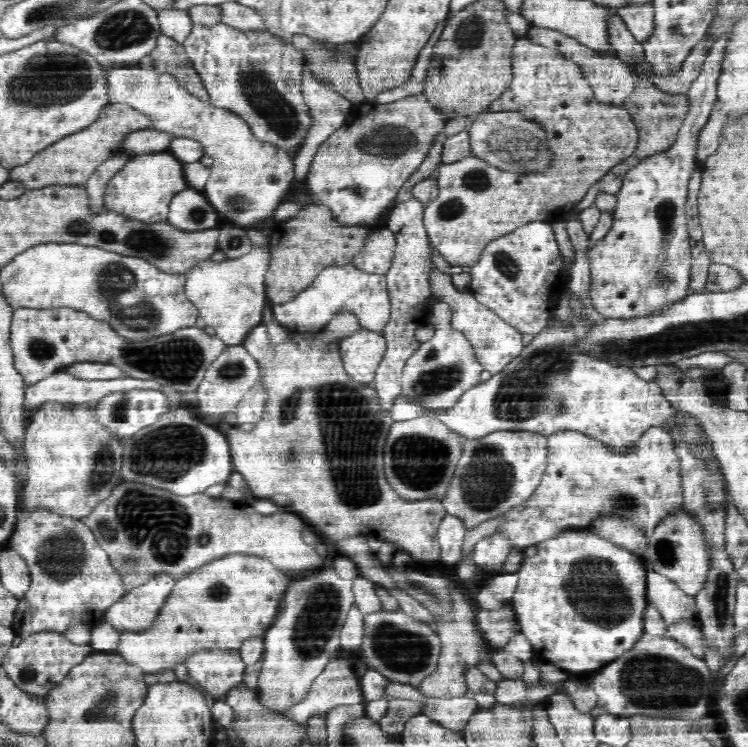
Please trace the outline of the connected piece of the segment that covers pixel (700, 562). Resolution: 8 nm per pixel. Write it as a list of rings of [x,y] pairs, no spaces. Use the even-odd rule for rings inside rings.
[[[682,506],[672,518],[666,518],[647,536],[647,546],[644,559],[649,570],[668,577],[690,596],[694,597],[702,590],[711,559],[708,558],[707,543],[703,540],[703,531],[700,530],[699,523],[690,515],[684,514]]]

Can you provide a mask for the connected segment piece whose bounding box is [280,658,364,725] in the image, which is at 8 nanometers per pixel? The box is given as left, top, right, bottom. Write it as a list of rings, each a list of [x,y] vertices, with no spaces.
[[[334,658],[324,668],[320,676],[316,678],[308,695],[299,703],[292,704],[290,708],[285,709],[280,715],[284,716],[284,719],[288,719],[288,721],[306,725],[312,716],[323,715],[326,717],[329,711],[337,706],[341,706],[341,704],[358,704],[359,702],[364,702],[362,688],[359,684],[360,675],[361,669],[350,665],[348,660]]]

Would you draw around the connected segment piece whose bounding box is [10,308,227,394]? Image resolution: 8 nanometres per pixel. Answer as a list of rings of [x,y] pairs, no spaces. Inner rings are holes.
[[[18,308],[13,310],[10,328],[10,347],[14,353],[14,368],[22,375],[27,386],[32,386],[65,367],[76,363],[108,363],[124,369],[126,376],[140,380],[156,380],[161,385],[171,385],[176,392],[194,392],[205,378],[206,370],[227,347],[216,335],[208,335],[196,326],[181,328],[171,335],[149,338],[141,342],[123,339],[111,329],[110,323],[95,319],[86,312],[74,308]]]

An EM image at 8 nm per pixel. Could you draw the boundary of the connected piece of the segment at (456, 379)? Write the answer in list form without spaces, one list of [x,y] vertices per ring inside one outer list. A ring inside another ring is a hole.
[[[439,301],[431,308],[429,322],[435,325],[435,332],[428,341],[421,342],[418,350],[408,358],[403,368],[402,392],[403,396],[408,396],[410,400],[418,404],[420,408],[429,410],[443,410],[452,408],[458,402],[464,392],[480,383],[480,374],[483,368],[477,359],[476,348],[466,339],[466,335],[454,329],[452,325],[452,307]]]

